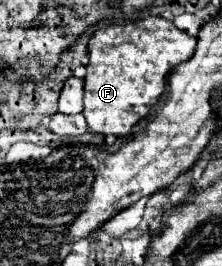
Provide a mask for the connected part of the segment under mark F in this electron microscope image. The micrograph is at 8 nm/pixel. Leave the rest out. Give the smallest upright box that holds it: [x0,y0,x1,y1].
[83,16,197,136]

